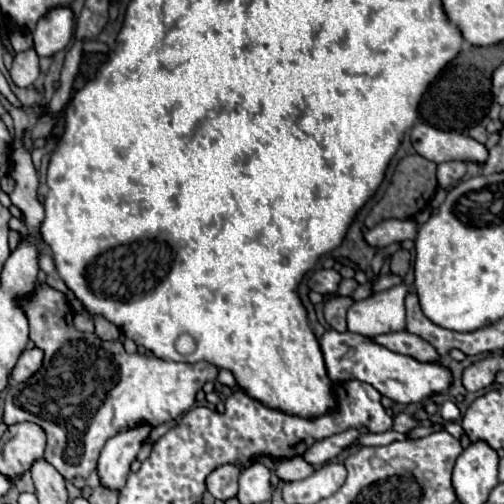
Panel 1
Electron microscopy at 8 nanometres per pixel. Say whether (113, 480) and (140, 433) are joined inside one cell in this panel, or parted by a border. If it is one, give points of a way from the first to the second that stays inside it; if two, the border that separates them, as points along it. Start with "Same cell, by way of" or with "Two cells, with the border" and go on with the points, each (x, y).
Same cell, by way of (116, 481), (114, 470), (116, 446)

